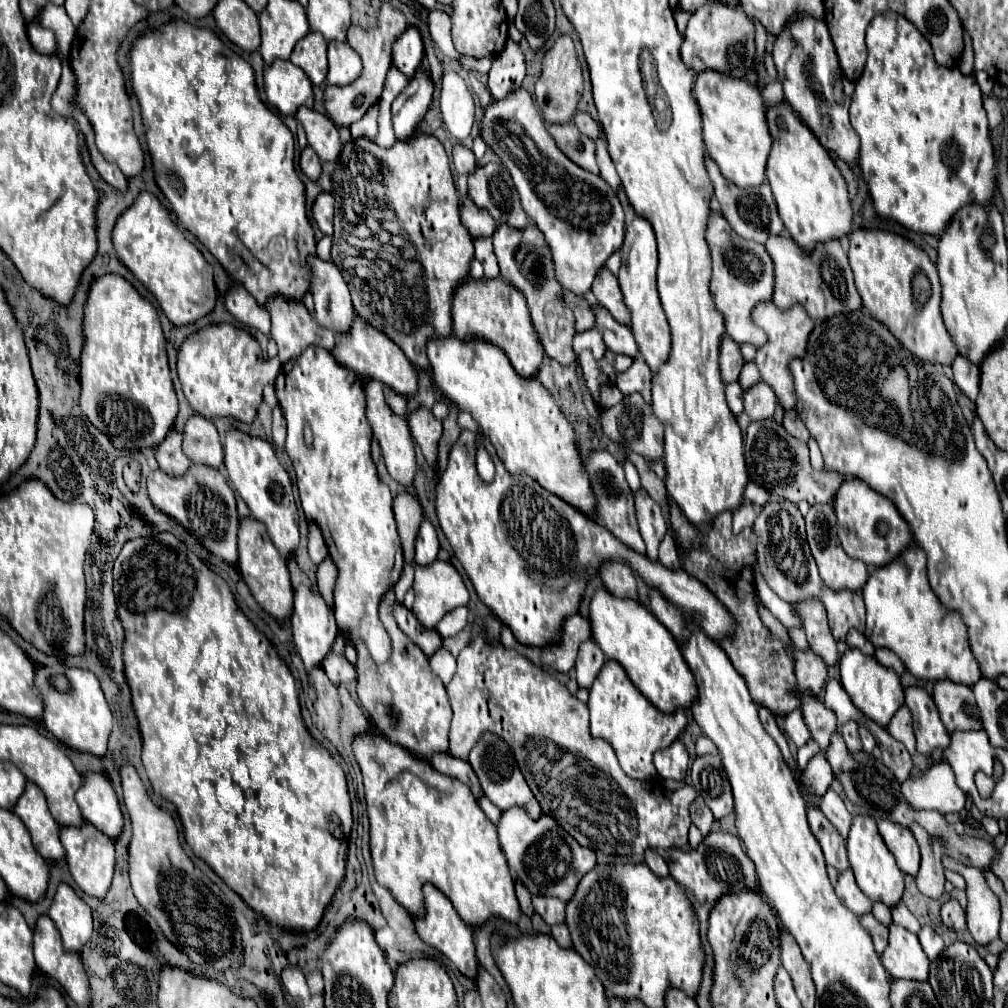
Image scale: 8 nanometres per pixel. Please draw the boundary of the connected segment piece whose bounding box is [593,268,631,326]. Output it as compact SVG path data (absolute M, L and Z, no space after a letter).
M601 268L593 280L593 294L605 310L611 312L613 318L621 324L631 324L631 314L623 302L623 294L619 288L619 280L615 274L611 274L607 268Z

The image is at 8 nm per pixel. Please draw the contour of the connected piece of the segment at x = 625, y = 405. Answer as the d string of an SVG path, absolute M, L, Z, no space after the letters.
M629 394L623 398L623 402L611 408L603 408L601 428L613 442L629 448L635 454L641 454L649 462L663 458L663 424L657 420L651 404L647 404L641 394Z

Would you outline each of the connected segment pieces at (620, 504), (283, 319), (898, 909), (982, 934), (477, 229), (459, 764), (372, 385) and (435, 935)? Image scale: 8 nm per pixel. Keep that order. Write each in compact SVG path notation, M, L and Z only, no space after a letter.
M599 450L589 456L589 460L585 462L585 468L589 472L593 492L597 494L595 520L601 526L605 526L607 530L611 530L611 534L615 534L621 542L627 542L627 546L631 546L633 550L639 550L639 554L645 554L645 542L641 538L641 532L639 532L639 526L635 520L635 502L633 502L633 494L627 486L623 466L609 452Z
M275 296L267 312L271 314L271 338L277 342L277 358L281 364L299 358L311 344L333 350L335 332L319 326L303 304L285 302L285 298Z
M897 904L891 912L893 912L893 922L895 922L895 924L899 924L899 926L903 926L903 928L915 932L915 934L921 930L917 918L907 910L905 904Z
M951 858L943 866L961 874L967 880L967 928L977 944L987 944L999 938L999 900L991 894L979 868L963 866Z
M467 200L467 202L463 204L461 222L463 222L463 226L469 230L469 234L471 234L473 238L493 236L493 232L497 230L497 222L495 222L491 216L487 216L487 210L475 208L471 200Z
M433 754L433 758L431 758L431 766L433 766L439 774L443 774L443 776L461 780L461 782L471 790L471 794L473 794L475 800L479 800L479 798L483 796L481 784L479 784L479 780L477 780L475 772L471 770L469 762L459 760L459 758L451 756L451 754Z
M371 380L369 384L365 384L365 396L367 396L367 418L371 422L371 428L379 440L381 452L383 452L383 460L385 466L391 474L391 478L401 484L401 486L411 486L413 478L415 478L415 470L417 470L417 462L415 462L415 444L413 444L413 436L409 432L409 424L405 416L397 416L389 404L385 402L385 394L383 394L383 384L377 380Z
M427 884L423 888L425 894L425 918L415 918L415 930L421 936L423 942L427 942L429 946L437 948L439 952L443 952L455 966L457 970L475 980L477 978L477 970L479 970L479 960L475 954L475 944L473 944L473 930L459 918L459 914L455 914L455 908L451 906L451 902L447 902L447 898L431 884Z

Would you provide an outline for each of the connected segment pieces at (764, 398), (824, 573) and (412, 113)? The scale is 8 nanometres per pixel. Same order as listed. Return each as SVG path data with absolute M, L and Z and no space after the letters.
M755 384L745 392L745 412L751 420L773 418L777 406L777 396L767 384Z
M813 504L805 516L805 524L807 524L807 542L811 548L811 554L817 562L821 580L831 590L859 590L859 588L863 588L869 578L867 566L859 560L849 558L845 554L845 550L841 548L841 542L837 536L837 518L835 518L833 504Z
M419 70L415 78L409 82L409 86L393 100L392 125L397 140L405 142L415 134L419 122L429 110L431 94L433 94L433 82L425 76L423 70Z

